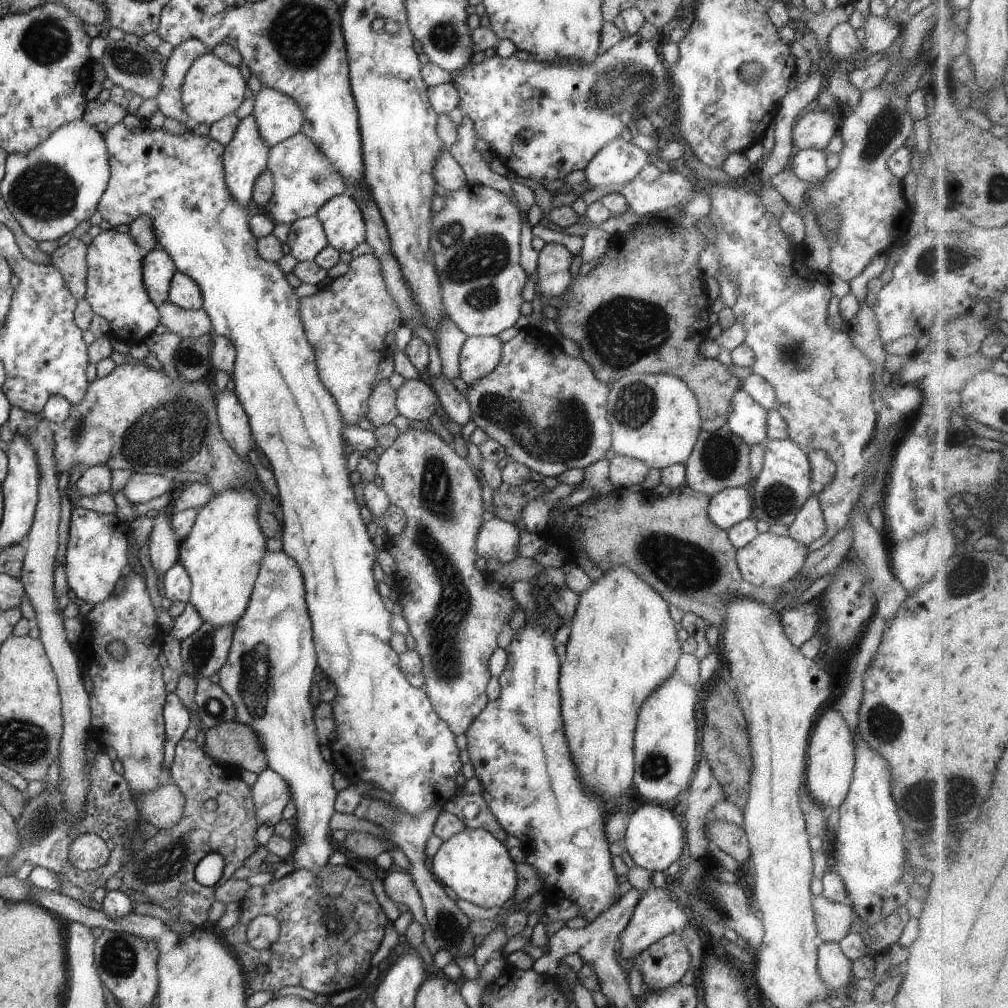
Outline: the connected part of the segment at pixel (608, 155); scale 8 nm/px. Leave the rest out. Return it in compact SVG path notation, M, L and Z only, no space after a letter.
M619 135L596 152L584 171L593 187L620 186L632 181L650 162L646 151Z

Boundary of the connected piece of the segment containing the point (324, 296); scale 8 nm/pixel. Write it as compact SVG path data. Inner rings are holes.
M362 254L354 257L348 273L336 278L328 290L316 290L316 294L302 298L300 301L299 315L301 316L305 334L312 350L316 350L318 362L318 378L336 400L340 415L345 424L357 426L368 412L368 398L372 394L378 366L383 359L391 353L386 345L387 334L401 327L400 308L392 300L390 292L386 290L384 276L380 270L380 260L374 254Z

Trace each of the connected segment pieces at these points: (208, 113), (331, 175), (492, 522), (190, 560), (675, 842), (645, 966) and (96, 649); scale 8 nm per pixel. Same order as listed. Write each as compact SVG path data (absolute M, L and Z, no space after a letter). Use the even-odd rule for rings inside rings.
M212 52L196 58L188 68L181 87L181 102L188 117L197 123L214 124L233 114L246 99L247 81L239 66L230 66Z
M303 133L294 134L272 147L267 169L273 174L275 188L271 202L266 206L266 216L275 225L279 223L292 225L296 220L316 215L330 198L348 191L340 172L334 170L332 162L324 158L320 148Z
M498 516L482 522L476 534L476 554L485 559L498 560L502 564L517 558L520 528Z
M250 486L230 488L214 494L200 510L188 537L180 543L179 562L191 579L190 604L200 618L212 626L236 626L244 616L255 588L266 541L258 524L258 512L265 505Z
M644 804L632 811L626 828L624 843L625 857L631 864L640 866L650 872L663 872L675 861L679 860L684 850L684 824L680 824L676 816L660 804Z
M679 933L660 938L634 958L633 965L642 972L645 988L664 990L666 986L681 982L688 972L691 955Z
M130 563L124 566L122 572L125 583L121 591L114 590L106 600L94 604L92 610L84 617L84 632L79 638L77 652L81 661L88 664L88 675L94 683L92 692L88 694L91 737L96 737L104 746L110 745L108 748L116 751L123 766L123 776L130 784L133 798L136 798L144 790L152 790L156 786L173 782L169 770L164 768L166 726L163 711L169 693L163 680L163 668L158 662L158 656L163 652L164 632L158 626L158 614L150 600L146 576L135 572ZM114 640L126 646L126 656L120 660L108 654L108 644Z

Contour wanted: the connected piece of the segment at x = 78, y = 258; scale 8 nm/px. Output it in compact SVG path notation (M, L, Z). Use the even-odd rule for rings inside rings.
M72 238L51 254L51 264L62 274L72 296L80 301L87 290L87 246L78 238Z

